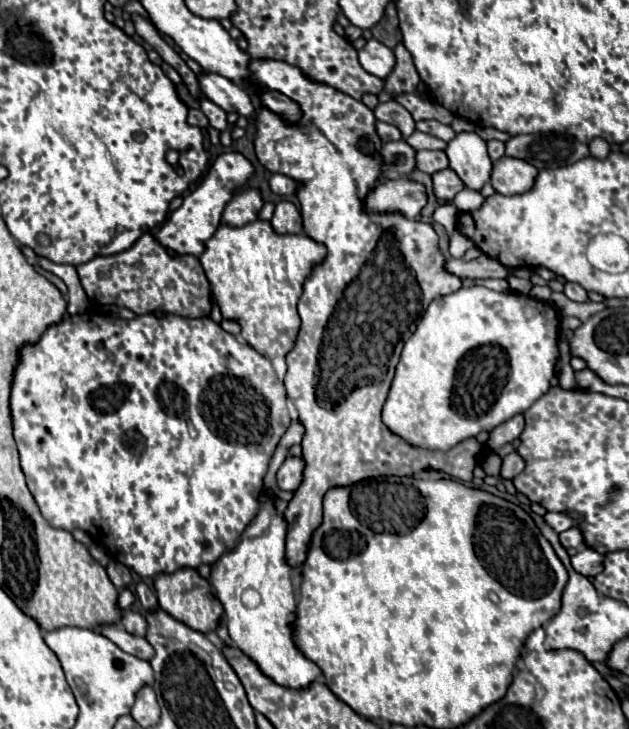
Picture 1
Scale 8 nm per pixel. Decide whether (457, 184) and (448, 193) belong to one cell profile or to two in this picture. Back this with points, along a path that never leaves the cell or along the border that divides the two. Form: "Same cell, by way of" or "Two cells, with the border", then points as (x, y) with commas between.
Same cell, by way of (449, 193)

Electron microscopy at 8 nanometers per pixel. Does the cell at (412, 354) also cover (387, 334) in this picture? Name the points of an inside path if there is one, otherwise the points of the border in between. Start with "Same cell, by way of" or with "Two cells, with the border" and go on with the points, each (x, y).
Two cells, with the border (424, 313), (418, 327), (413, 331), (410, 339), (405, 341), (403, 345), (399, 361), (395, 365), (395, 376), (391, 388)

